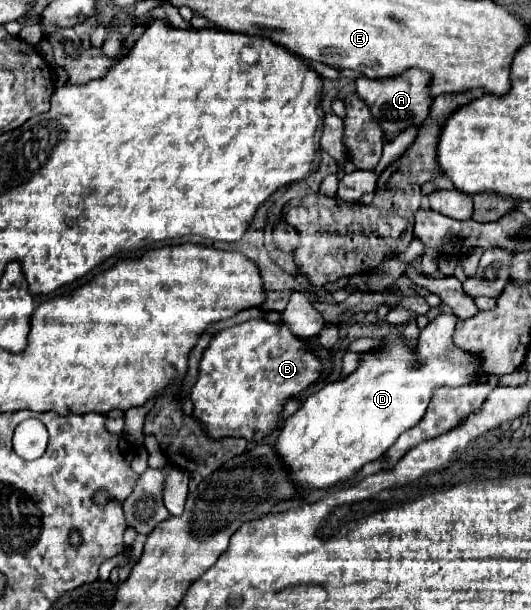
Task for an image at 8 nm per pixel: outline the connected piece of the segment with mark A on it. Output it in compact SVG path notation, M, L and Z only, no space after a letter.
M409 68L409 72L405 72L403 76L393 76L387 80L371 80L367 76L357 76L355 84L357 84L357 94L367 102L367 106L371 108L371 114L387 134L401 132L411 126L421 128L431 112L431 102L433 102L429 92L431 76L427 76L427 72Z

